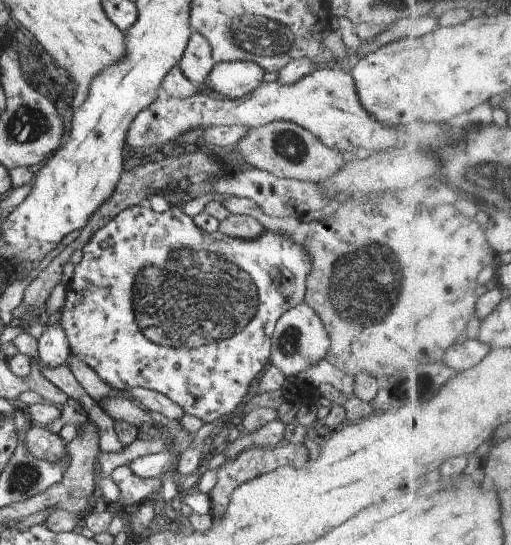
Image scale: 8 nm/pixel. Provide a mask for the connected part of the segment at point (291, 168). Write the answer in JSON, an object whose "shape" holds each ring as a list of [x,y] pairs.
{"shape":[[[274,121],[261,127],[251,127],[234,150],[238,150],[254,168],[301,181],[323,183],[344,166],[342,153],[326,146],[312,132],[290,121]]]}

